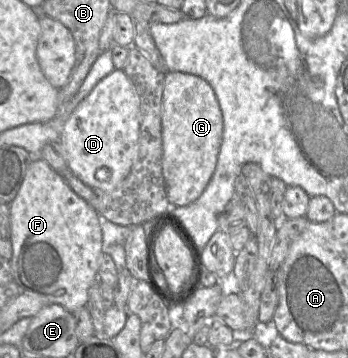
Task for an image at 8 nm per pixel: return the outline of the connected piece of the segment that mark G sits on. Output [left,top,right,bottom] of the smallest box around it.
[162,72,222,207]

